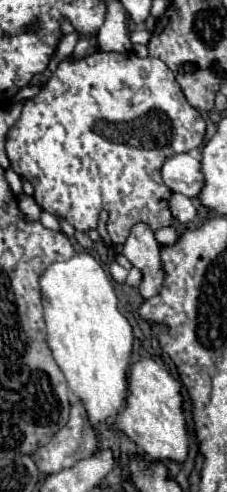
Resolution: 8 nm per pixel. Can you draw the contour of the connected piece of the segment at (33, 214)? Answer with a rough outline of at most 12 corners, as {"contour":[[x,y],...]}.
{"contour":[[20,193],[18,209],[24,219],[38,221],[40,207],[34,197]]}

